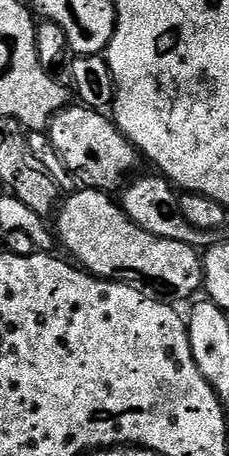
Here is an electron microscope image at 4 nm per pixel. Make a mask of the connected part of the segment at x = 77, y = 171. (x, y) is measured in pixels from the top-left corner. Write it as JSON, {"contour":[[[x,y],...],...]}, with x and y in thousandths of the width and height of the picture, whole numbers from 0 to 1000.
{"contour":[[[371,230],[336,232],[293,232],[223,261],[210,281],[218,314],[240,336],[271,346],[275,362],[358,399],[345,404],[415,419],[493,421],[493,410],[537,408],[533,390],[611,349],[607,333],[515,285],[515,272],[476,250]]]}

